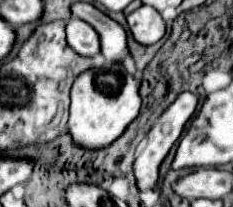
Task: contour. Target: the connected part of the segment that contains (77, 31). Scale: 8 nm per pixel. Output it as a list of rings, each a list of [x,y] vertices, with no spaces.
[[[68,19],[66,25],[66,41],[78,55],[96,55],[100,53],[100,37],[98,33],[84,23],[82,19]]]

